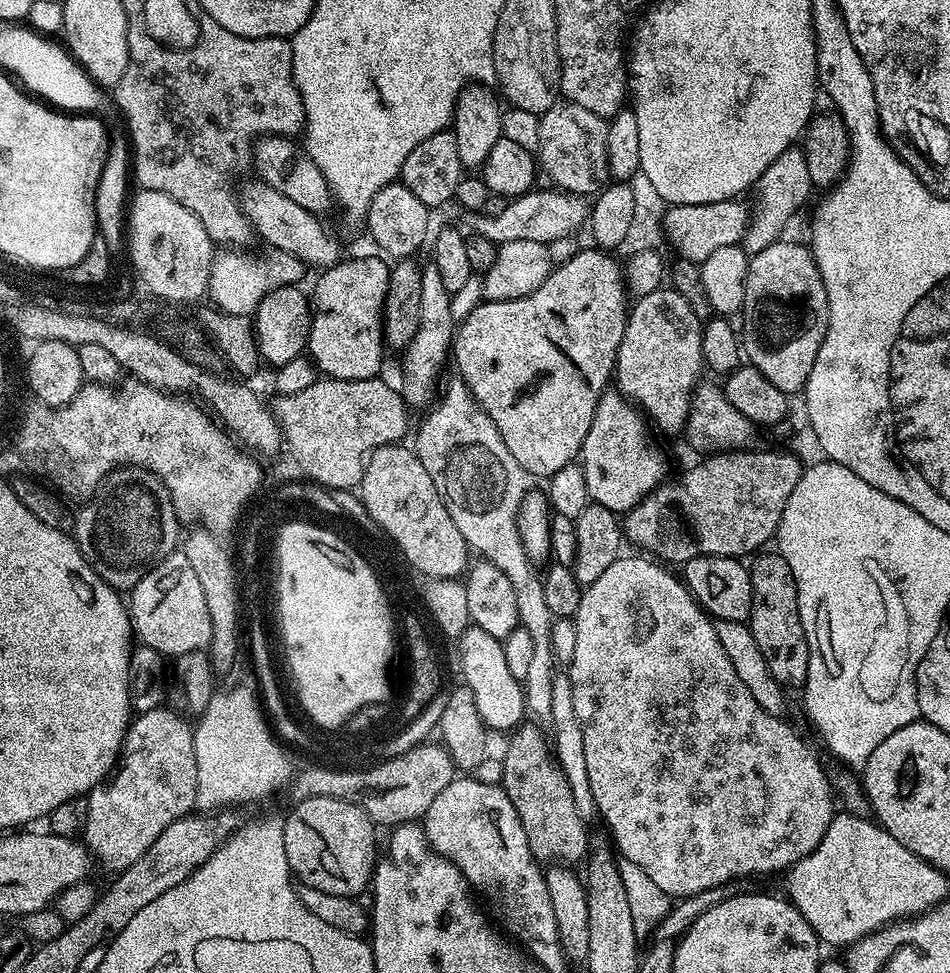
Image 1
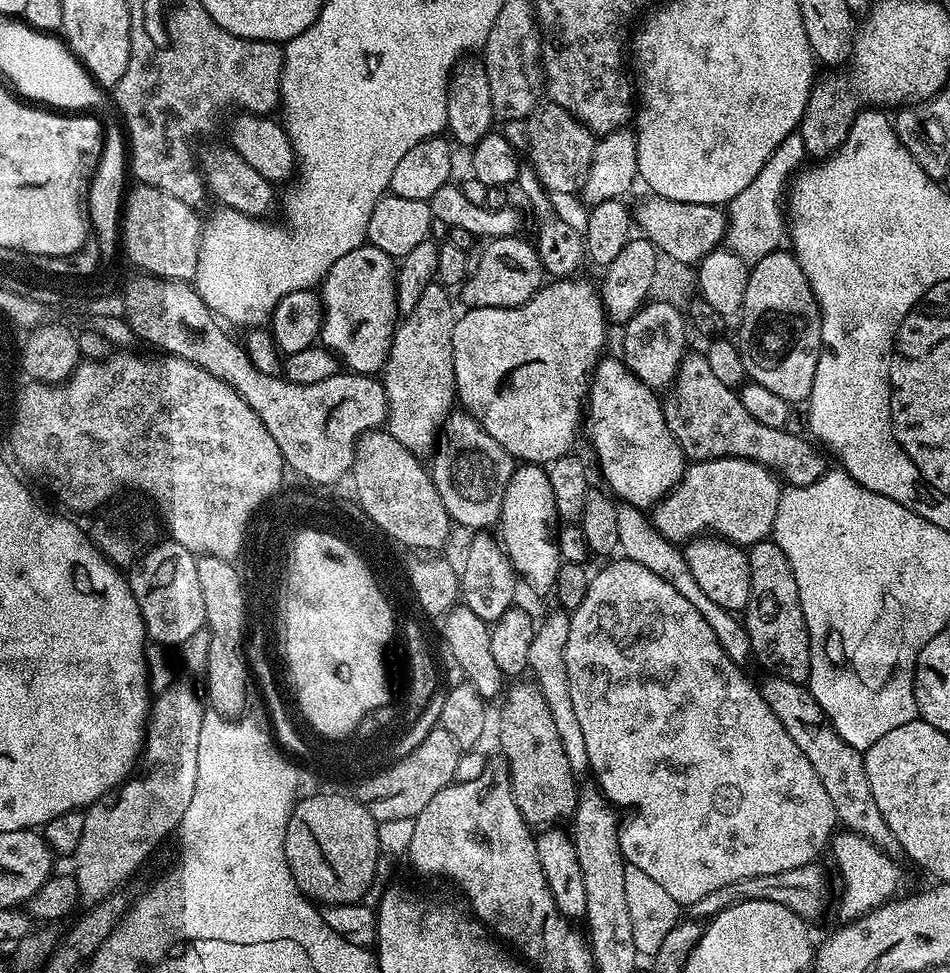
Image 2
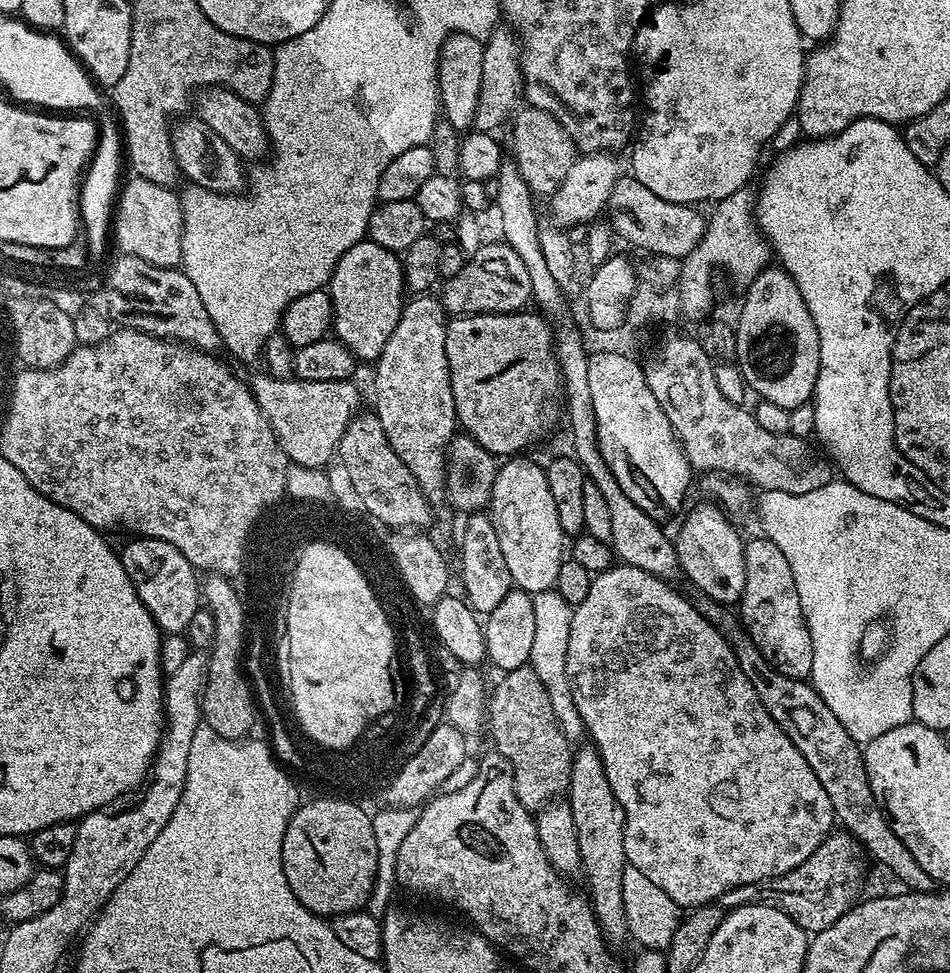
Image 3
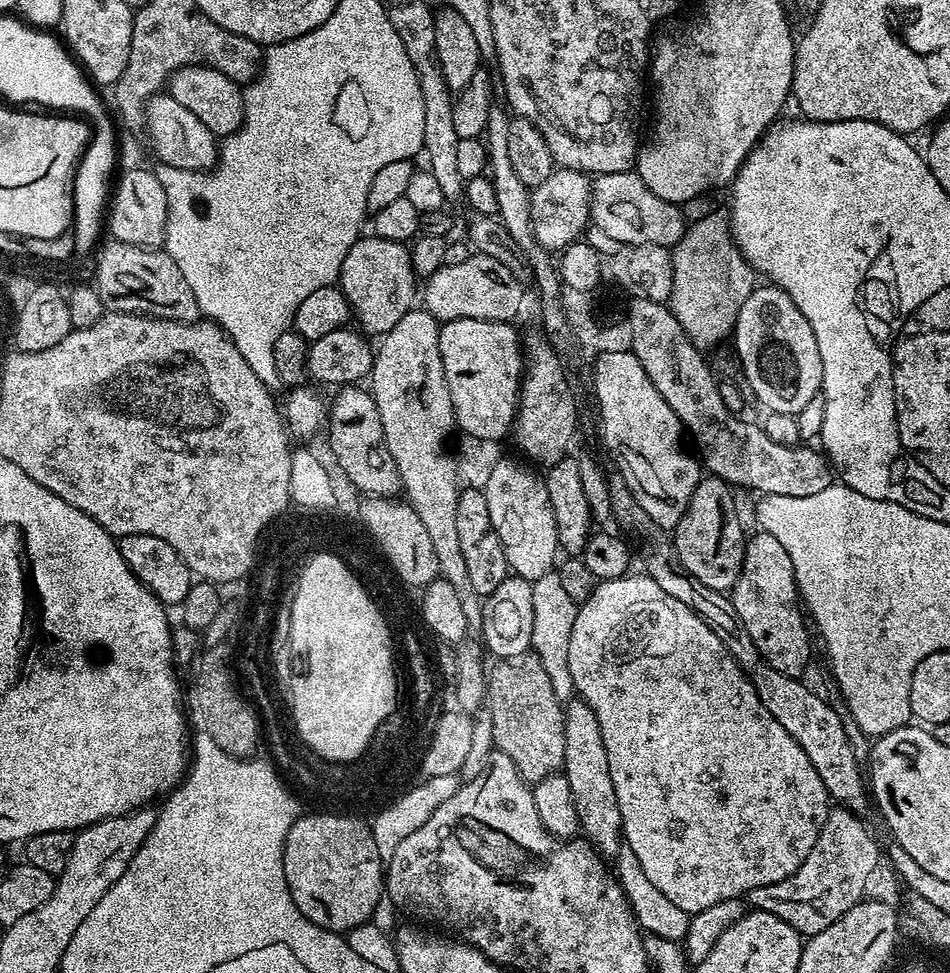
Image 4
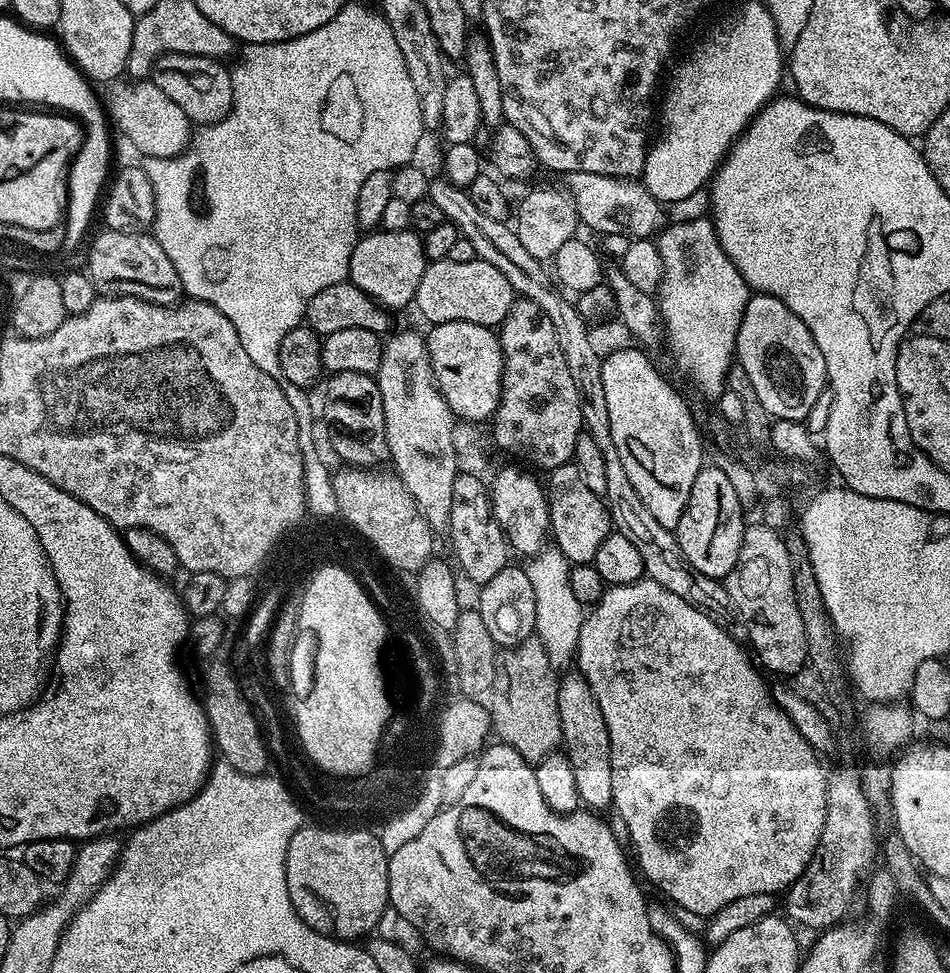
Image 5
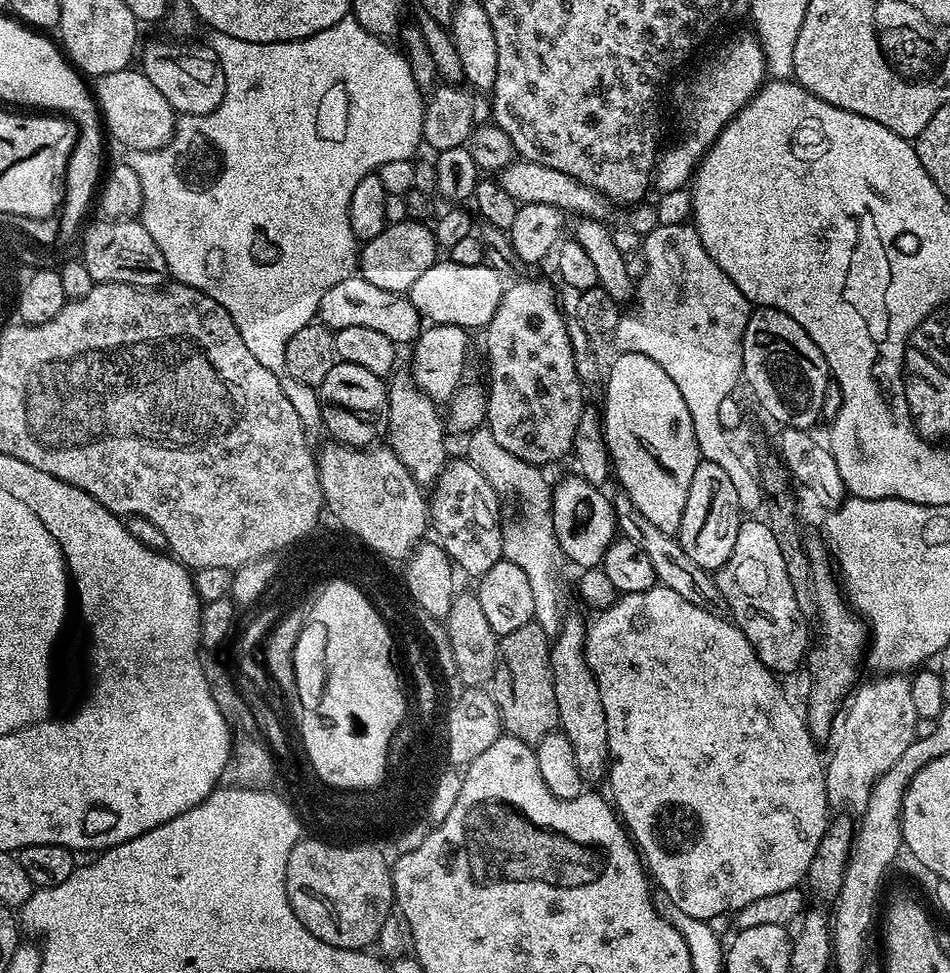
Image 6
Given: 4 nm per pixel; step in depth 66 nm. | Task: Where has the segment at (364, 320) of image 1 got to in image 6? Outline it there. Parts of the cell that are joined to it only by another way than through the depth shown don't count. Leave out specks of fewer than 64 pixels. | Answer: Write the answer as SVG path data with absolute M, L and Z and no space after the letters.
M403 220L397 224L388 224L378 234L378 238L363 241L358 252L358 272L382 290L407 293L424 271L430 270L438 262L436 233L427 223L416 220Z

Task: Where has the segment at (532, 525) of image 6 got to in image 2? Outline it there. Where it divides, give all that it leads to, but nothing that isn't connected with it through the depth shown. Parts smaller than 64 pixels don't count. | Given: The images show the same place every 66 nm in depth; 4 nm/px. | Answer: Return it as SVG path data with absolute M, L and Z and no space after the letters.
M555 610L544 621L536 624L534 642L530 642L530 658L528 667L531 675L535 675L534 683L539 686L542 698L546 698L546 706L550 706L550 715L554 717L554 726L558 730L558 738L562 738L562 750L566 750L566 758L573 772L577 774L589 771L586 758L586 737L582 735L582 725L578 722L574 711L574 701L570 699L570 678L566 678L566 638L570 638L570 616L567 611Z

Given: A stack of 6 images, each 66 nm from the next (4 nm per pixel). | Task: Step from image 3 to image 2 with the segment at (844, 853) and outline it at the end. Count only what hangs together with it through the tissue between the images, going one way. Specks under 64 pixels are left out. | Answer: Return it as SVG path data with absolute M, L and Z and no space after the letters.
M813 862L806 866L796 867L794 870L783 871L780 874L755 875L752 878L744 878L739 882L720 886L713 893L706 894L698 902L689 905L689 915L693 919L708 920L738 902L770 901L778 902L779 905L794 910L805 921L812 922L812 919L823 914L828 892L826 876L818 865L819 863Z

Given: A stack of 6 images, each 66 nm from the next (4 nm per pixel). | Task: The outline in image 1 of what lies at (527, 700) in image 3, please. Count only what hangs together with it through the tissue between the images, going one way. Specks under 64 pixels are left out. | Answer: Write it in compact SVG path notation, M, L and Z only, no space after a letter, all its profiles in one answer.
M524 722L507 740L508 749L502 755L502 787L518 814L518 822L522 822L522 830L526 830L530 854L544 866L576 866L588 854L589 825L574 806L570 782L556 763L549 737L533 723Z

